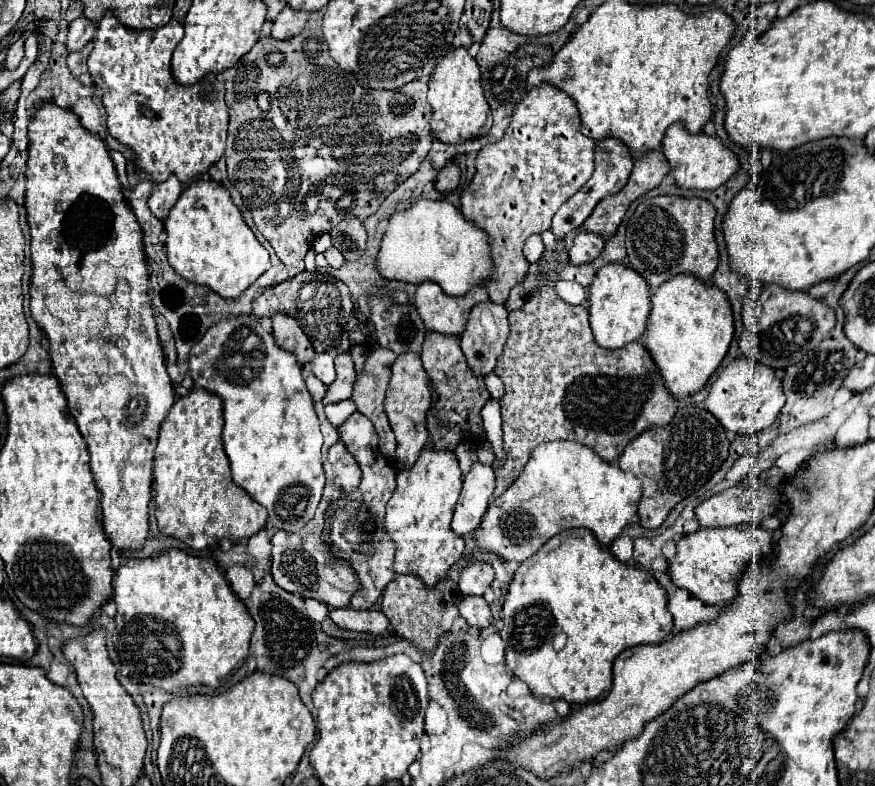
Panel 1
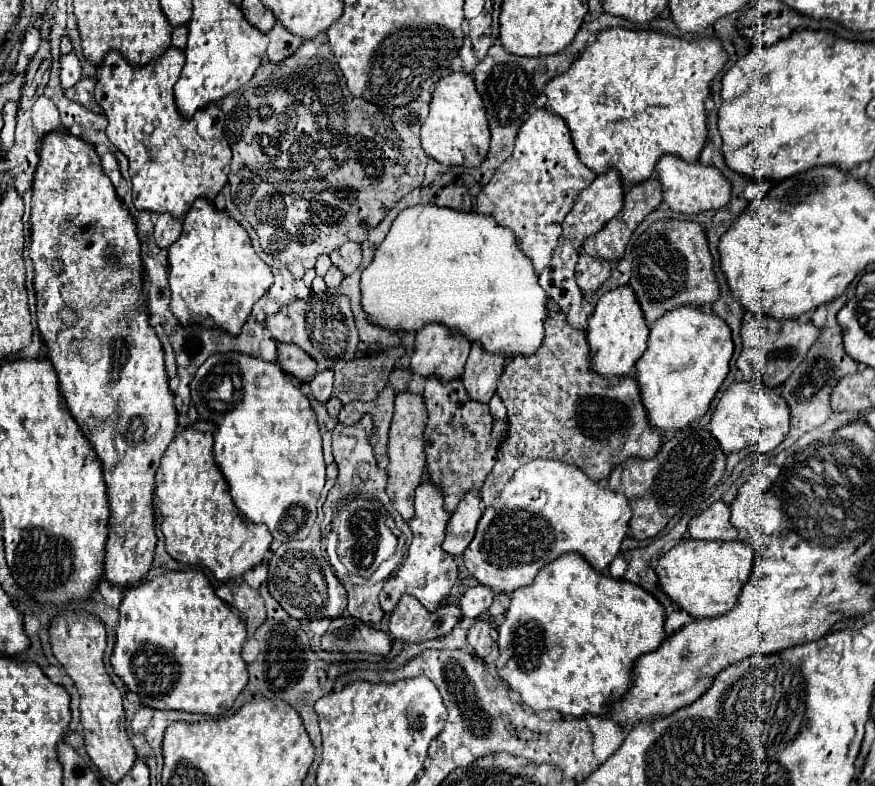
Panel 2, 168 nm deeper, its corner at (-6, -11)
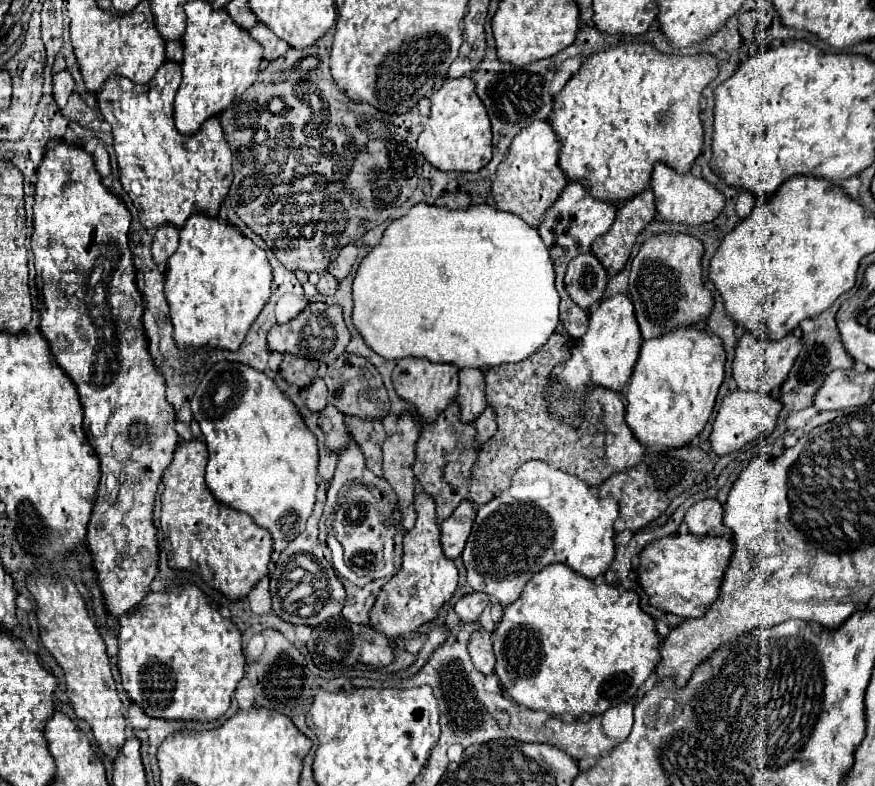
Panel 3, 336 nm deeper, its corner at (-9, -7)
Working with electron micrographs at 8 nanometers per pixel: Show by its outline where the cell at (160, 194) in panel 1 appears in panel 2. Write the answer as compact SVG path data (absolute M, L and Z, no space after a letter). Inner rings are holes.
M158 214L156 224L154 224L154 240L160 250L170 248L172 242L178 240L182 232L182 220L168 216L168 214Z

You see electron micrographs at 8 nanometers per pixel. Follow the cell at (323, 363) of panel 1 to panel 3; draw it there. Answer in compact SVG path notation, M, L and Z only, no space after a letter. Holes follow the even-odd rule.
M315 378L313 384L309 386L307 406L313 412L321 412L327 406L327 384L325 384L323 378Z

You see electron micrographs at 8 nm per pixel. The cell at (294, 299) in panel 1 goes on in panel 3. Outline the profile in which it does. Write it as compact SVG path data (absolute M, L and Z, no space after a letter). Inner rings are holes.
M311 302L303 312L299 312L297 318L289 320L283 326L273 326L267 336L269 350L275 350L279 354L291 352L303 358L311 358L323 364L333 364L351 342L351 334L343 320L343 308L339 304L325 304L325 302Z

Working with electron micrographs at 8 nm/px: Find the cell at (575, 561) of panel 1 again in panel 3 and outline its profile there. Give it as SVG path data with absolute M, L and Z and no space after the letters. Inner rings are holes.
M549 564L547 568L543 568L543 572L537 572L529 582L527 588L523 588L523 596L519 596L519 600L515 600L515 604L505 606L505 614L499 622L499 626L493 632L493 650L495 650L495 674L499 676L501 684L505 686L507 694L521 706L529 708L529 710L545 710L551 716L573 716L579 718L581 714L603 714L605 710L623 704L627 700L631 700L639 686L651 676L651 672L655 670L657 662L659 662L659 634L657 634L657 626L655 620L641 610L639 604L639 596L633 590L619 590L607 582L597 584L595 580L589 580L585 576L579 576L579 572L575 572L573 568L569 568L567 564Z

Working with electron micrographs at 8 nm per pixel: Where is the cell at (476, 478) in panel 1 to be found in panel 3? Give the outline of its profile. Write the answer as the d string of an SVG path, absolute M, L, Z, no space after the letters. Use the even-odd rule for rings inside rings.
M463 500L459 504L459 508L441 524L441 546L447 558L455 560L457 556L461 556L467 536L471 534L471 526L473 520L477 516L477 508L475 504L471 504L471 500Z

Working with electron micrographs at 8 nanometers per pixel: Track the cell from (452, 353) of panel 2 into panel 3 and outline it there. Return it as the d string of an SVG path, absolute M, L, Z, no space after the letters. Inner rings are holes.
M405 358L399 360L393 370L393 384L401 398L417 406L417 412L421 414L423 420L433 420L457 396L457 388L459 388L457 372L459 368L455 368L453 364L435 364L425 358Z

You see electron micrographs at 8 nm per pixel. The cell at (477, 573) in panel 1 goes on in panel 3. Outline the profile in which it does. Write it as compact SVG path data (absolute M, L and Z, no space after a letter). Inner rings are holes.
M471 592L471 594L463 596L455 604L455 612L459 614L461 622L477 622L487 604L489 604L487 594L483 594L483 592Z

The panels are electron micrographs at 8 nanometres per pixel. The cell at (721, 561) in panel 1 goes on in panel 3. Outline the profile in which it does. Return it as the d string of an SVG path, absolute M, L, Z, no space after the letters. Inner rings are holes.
M675 534L651 542L641 552L639 580L651 598L651 604L683 616L701 618L719 598L725 570L731 562L733 542L729 538L711 538L695 534Z

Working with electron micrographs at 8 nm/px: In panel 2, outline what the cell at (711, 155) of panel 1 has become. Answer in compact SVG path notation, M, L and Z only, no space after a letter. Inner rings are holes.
M662 156L662 160L656 164L656 172L662 184L662 198L674 212L692 216L706 210L720 210L730 202L730 182L714 166L702 166L698 162L686 164L676 156Z

